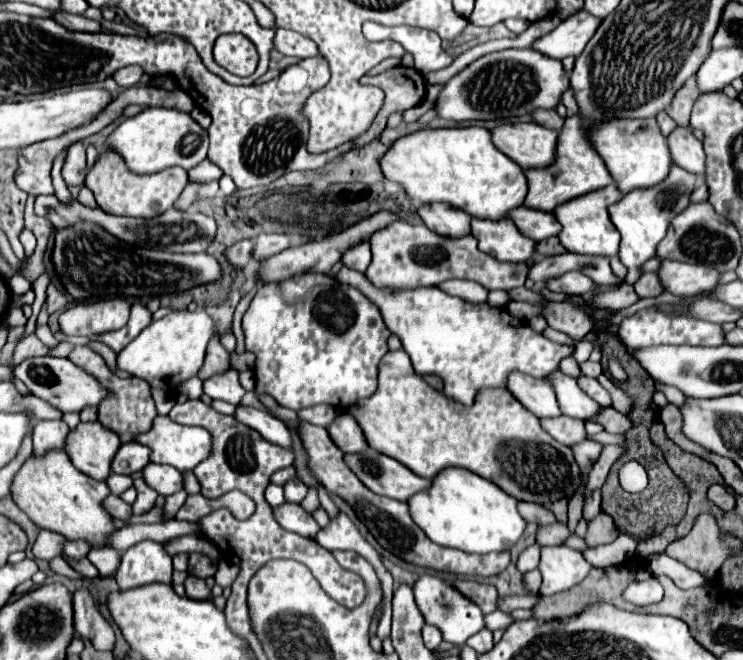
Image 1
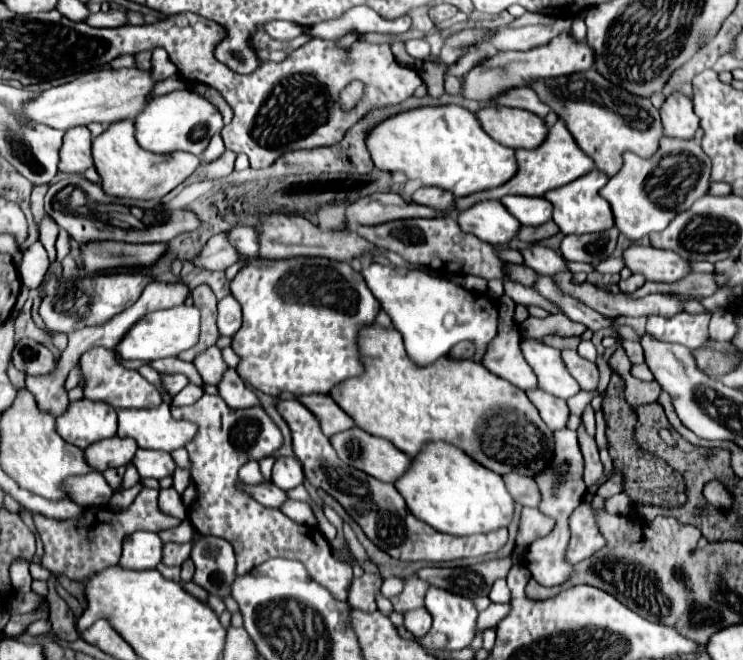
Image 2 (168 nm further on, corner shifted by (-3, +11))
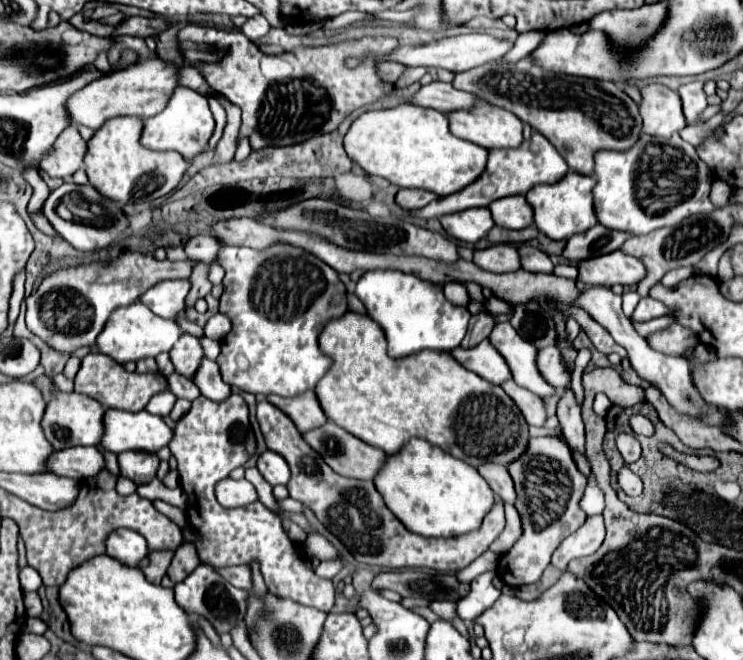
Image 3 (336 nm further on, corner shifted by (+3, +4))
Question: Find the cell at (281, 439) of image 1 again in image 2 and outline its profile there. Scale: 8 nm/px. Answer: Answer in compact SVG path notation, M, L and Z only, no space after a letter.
M231 367L223 373L221 381L217 383L217 389L219 389L219 395L225 399L225 403L233 409L245 409L245 407L259 405L255 393L245 385L245 381L241 381L237 371Z

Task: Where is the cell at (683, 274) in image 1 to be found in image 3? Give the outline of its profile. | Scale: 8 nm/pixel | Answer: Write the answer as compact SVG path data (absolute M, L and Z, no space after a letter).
M615 250L607 256L597 256L591 260L579 262L579 278L591 286L637 286L639 280L647 274L647 268L635 256L627 256L621 250Z

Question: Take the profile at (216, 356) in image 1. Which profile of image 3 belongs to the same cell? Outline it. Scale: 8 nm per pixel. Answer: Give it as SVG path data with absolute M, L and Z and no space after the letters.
M199 262L199 266L193 268L193 274L191 274L189 282L191 282L191 290L187 294L185 308L193 308L199 298L205 298L205 294L211 292L211 282L207 280L207 268L205 268L205 264Z

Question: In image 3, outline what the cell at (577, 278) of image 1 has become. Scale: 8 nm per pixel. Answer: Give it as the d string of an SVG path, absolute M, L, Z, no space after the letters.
M493 244L475 252L475 264L489 272L515 272L521 268L521 256L513 244Z

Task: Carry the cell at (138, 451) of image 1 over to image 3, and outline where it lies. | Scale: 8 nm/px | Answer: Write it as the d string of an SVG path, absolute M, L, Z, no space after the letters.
M65 448L51 456L49 468L53 474L85 480L89 476L97 476L105 468L105 456L103 452L93 448Z

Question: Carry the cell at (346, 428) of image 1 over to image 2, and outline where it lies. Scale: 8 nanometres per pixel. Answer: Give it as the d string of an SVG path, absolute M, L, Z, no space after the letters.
M311 393L311 395L299 395L297 401L301 401L319 421L323 435L331 437L339 431L351 429L355 423L351 417L347 417L345 411L339 409L339 405L325 393Z

